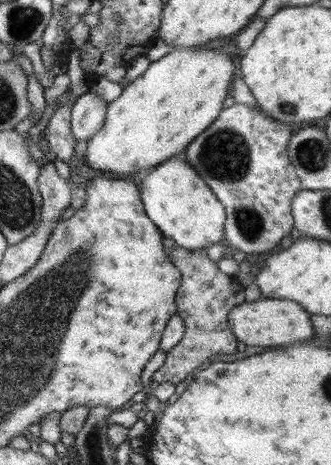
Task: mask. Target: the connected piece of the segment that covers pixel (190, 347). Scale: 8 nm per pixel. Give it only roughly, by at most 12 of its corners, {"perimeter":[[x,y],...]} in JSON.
{"perimeter":[[162,239],[181,272],[185,334],[153,381],[177,385],[217,353],[235,353],[231,309],[245,288],[205,249]]}

